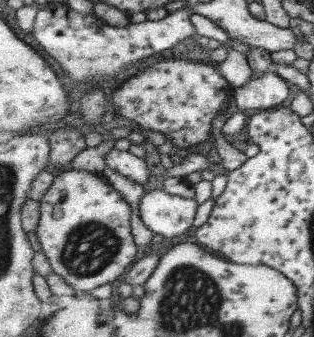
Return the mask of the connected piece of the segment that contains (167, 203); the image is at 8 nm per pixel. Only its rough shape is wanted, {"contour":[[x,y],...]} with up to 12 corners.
{"contour":[[163,189],[138,205],[154,234],[180,238],[195,225],[198,200]]}

